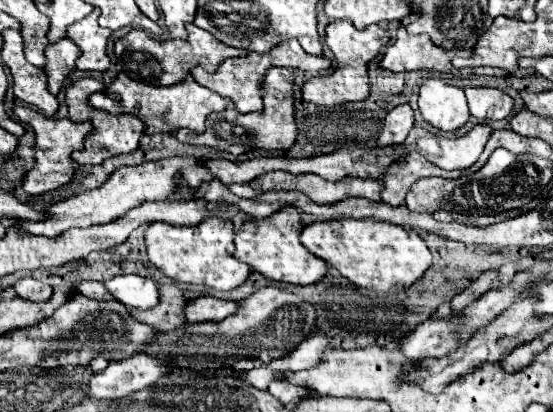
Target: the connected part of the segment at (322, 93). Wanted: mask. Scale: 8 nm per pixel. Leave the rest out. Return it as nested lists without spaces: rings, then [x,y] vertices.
[[[333,20],[325,30],[325,42],[327,42],[329,50],[333,52],[337,66],[329,74],[317,76],[317,78],[311,78],[309,82],[305,82],[301,88],[303,100],[319,104],[319,106],[335,106],[335,104],[353,102],[353,100],[365,100],[369,96],[367,64],[381,52],[381,46],[385,46],[389,42],[387,30],[377,24],[373,24],[365,30],[357,30],[357,28],[353,28],[353,24],[349,24],[349,20]]]

